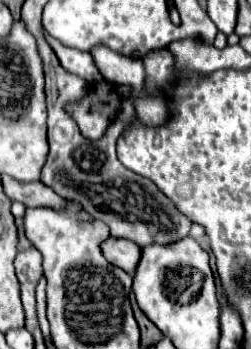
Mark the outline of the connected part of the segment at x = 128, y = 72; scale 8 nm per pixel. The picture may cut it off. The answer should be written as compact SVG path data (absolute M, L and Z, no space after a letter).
M104 46L90 50L96 66L104 72L104 78L112 84L128 84L132 86L132 96L138 96L138 86L144 84L144 66L138 58L128 58L118 52L112 52Z

